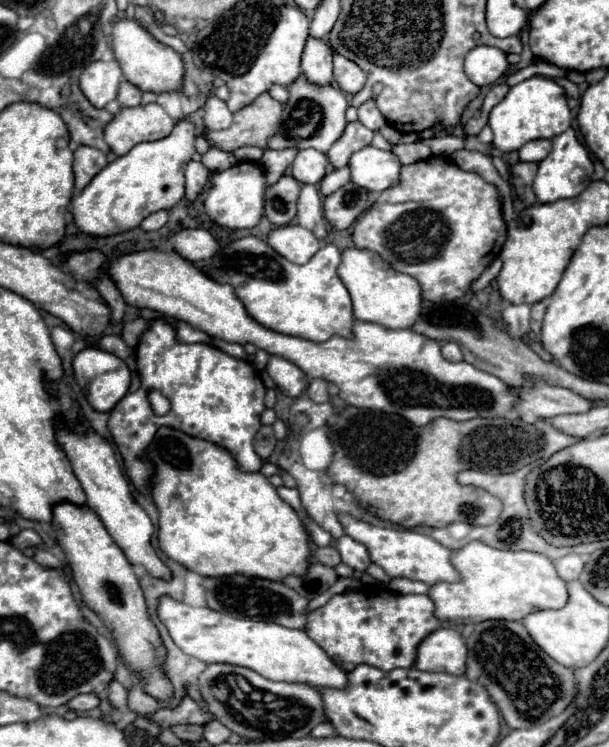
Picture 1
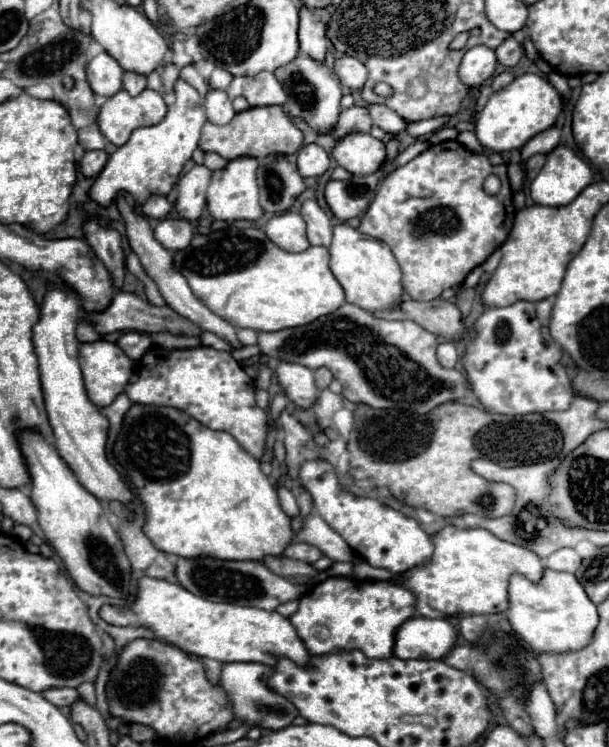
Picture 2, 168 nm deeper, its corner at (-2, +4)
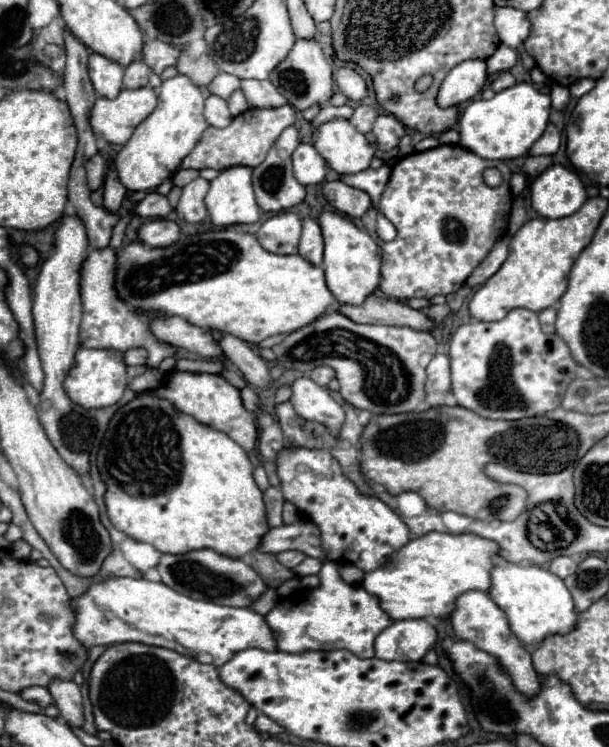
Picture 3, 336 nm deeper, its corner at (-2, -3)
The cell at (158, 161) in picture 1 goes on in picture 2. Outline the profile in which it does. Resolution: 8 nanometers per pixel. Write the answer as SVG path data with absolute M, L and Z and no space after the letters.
M178 80L174 90L176 102L168 106L166 118L156 126L134 130L130 140L108 158L104 170L98 174L96 182L88 192L90 200L100 204L102 208L108 208L118 198L118 192L130 192L136 206L142 206L154 194L168 196L168 192L178 182L186 162L192 158L192 152L198 147L200 130L206 122L204 102L198 92L184 80Z

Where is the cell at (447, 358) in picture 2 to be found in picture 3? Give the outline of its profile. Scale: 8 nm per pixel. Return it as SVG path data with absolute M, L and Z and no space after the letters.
M444 353L434 355L430 365L426 367L426 403L430 407L444 405L446 395L450 393L450 361Z

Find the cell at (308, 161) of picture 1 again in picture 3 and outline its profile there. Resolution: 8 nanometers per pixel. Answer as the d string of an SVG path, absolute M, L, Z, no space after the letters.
M300 143L292 153L294 177L302 185L316 185L326 177L326 161L310 143Z

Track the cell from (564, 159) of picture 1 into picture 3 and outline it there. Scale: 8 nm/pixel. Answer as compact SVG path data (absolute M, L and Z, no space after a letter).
M552 165L540 173L530 187L532 209L546 219L560 219L576 213L586 201L586 191L576 173Z

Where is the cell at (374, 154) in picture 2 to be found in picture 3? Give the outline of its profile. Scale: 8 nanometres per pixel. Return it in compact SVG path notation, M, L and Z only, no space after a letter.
M342 117L330 119L312 131L316 151L340 175L358 173L370 167L374 147L366 137Z

